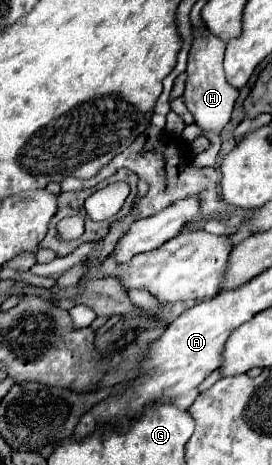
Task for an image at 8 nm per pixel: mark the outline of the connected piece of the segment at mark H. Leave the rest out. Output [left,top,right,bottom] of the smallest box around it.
[183,27,239,131]

